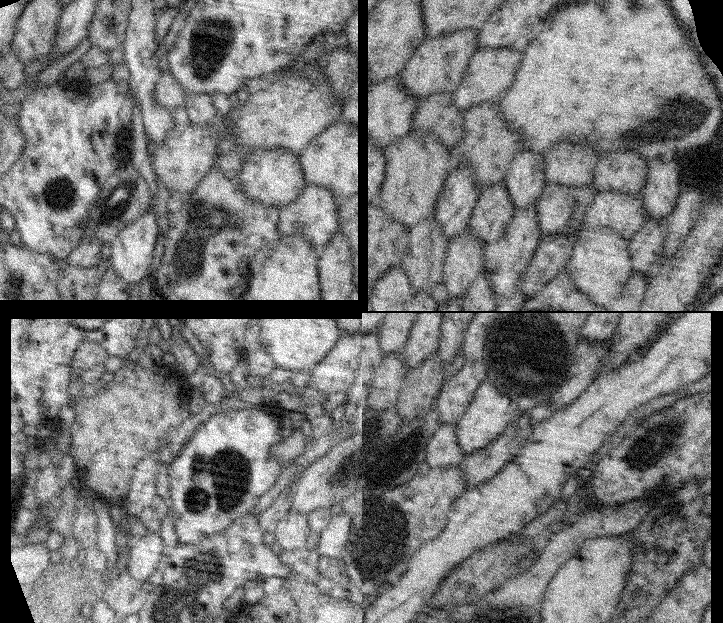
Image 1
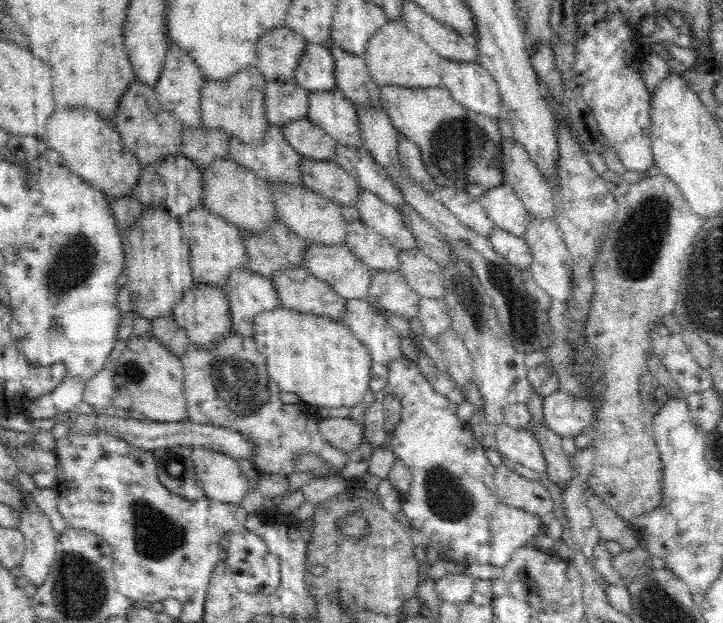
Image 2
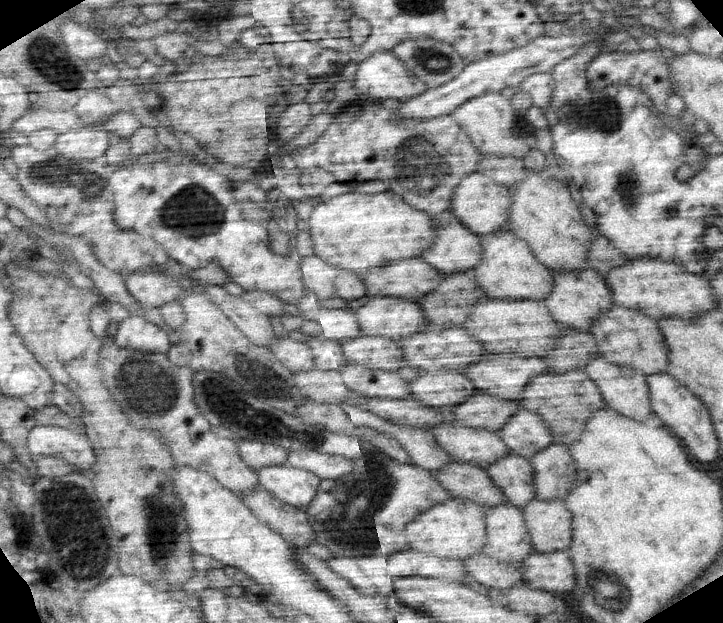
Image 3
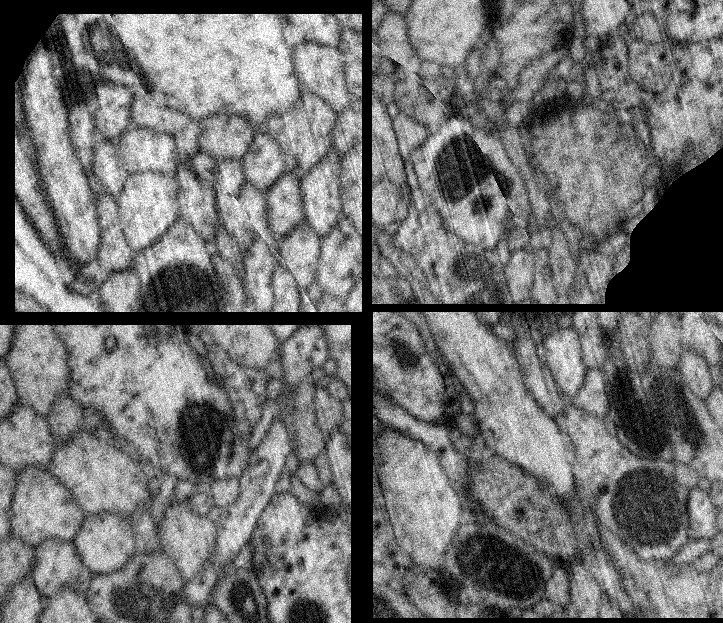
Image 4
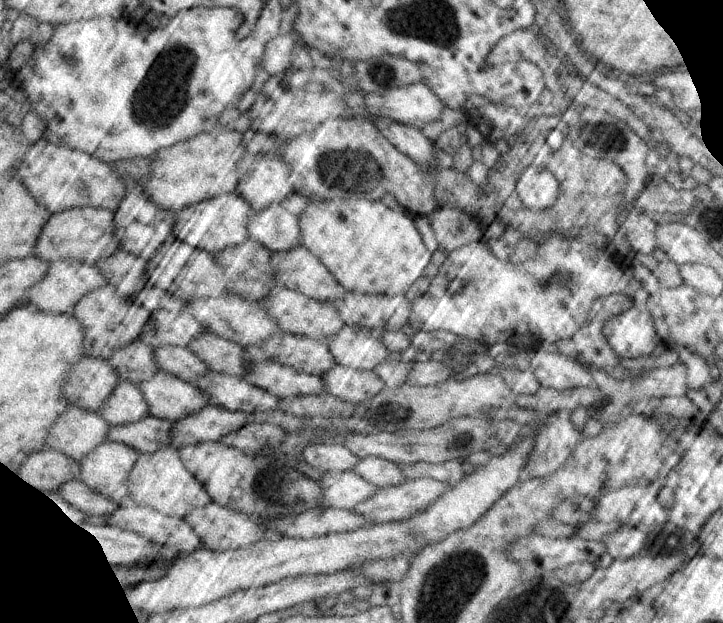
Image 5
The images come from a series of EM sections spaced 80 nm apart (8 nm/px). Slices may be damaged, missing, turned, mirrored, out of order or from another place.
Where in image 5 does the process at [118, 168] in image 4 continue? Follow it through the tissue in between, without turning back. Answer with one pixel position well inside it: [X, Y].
[74, 491]

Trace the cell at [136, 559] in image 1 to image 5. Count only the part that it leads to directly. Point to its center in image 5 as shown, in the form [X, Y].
[704, 279]

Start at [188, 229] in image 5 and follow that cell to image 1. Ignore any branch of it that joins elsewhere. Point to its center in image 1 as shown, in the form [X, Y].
[340, 158]

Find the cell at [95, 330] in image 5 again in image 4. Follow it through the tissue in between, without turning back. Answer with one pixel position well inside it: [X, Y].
[303, 131]

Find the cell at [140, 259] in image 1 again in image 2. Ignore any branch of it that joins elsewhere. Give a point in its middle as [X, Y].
[221, 478]

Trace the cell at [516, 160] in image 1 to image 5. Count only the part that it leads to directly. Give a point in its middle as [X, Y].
[137, 363]

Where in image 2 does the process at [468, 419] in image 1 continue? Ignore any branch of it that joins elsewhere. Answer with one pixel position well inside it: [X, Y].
[501, 203]

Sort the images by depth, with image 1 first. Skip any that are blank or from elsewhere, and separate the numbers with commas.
1, 4, 3, 2, 5

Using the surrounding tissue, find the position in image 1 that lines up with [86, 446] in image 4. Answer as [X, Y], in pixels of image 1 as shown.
[322, 82]

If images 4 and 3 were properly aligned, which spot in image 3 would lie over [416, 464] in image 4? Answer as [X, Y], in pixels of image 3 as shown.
[168, 619]

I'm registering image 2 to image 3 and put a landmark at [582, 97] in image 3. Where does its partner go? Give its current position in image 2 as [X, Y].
[67, 368]

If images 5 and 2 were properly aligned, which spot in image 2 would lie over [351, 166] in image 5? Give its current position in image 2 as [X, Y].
[234, 383]

